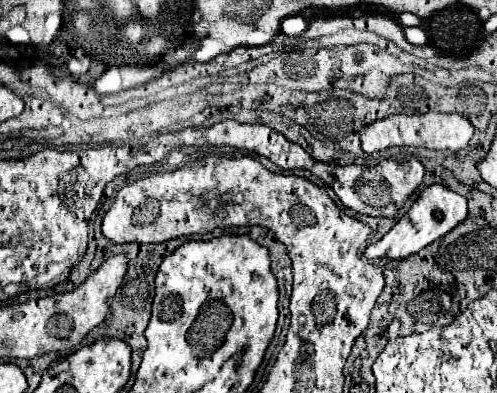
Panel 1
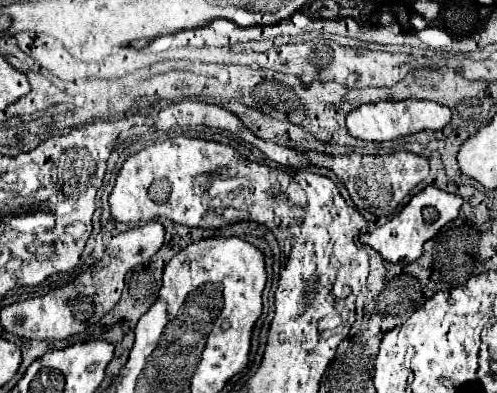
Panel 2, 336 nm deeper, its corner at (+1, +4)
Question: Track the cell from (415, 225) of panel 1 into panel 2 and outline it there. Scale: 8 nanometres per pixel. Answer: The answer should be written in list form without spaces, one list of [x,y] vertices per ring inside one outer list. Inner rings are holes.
[[[428,185],[410,199],[410,203],[400,211],[400,215],[396,215],[386,225],[374,229],[372,233],[360,235],[360,241],[364,245],[370,245],[372,249],[376,249],[390,263],[400,263],[400,265],[412,263],[424,253],[424,249],[422,249],[424,243],[428,239],[432,239],[444,225],[448,225],[450,221],[454,221],[458,217],[460,205],[462,205],[462,197]]]

